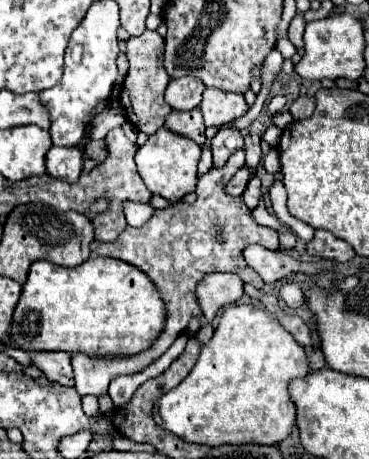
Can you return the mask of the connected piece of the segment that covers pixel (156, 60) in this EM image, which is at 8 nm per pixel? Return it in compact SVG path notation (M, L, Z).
M145 30L141 36L129 38L125 42L125 54L129 58L129 72L121 90L121 104L127 120L145 134L155 134L157 128L165 124L167 114L171 112L169 104L163 100L165 88L169 84L169 74L163 68L163 38L159 32Z

